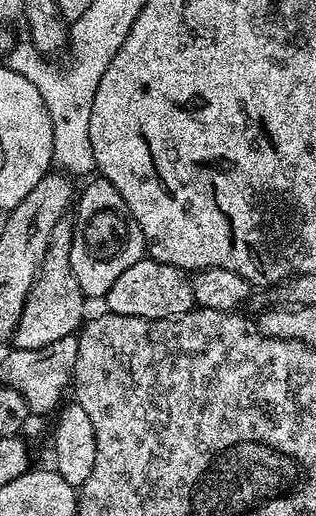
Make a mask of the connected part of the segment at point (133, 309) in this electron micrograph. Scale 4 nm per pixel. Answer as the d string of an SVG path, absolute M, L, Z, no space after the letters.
M143 259L127 267L127 271L123 271L123 275L119 275L115 283L111 283L111 291L105 293L103 304L108 312L115 315L131 315L143 319L171 319L194 308L193 283L190 274L184 269L152 259Z

